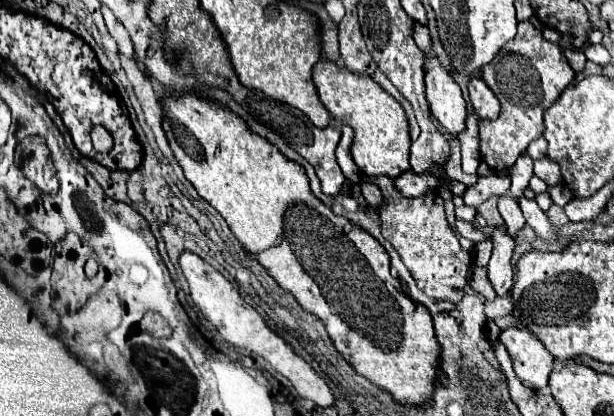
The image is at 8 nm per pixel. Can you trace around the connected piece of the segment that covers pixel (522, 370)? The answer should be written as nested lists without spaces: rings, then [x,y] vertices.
[[[510,327],[500,333],[500,341],[506,345],[518,379],[534,389],[544,389],[548,385],[548,375],[552,371],[554,357],[546,347],[528,331]]]

